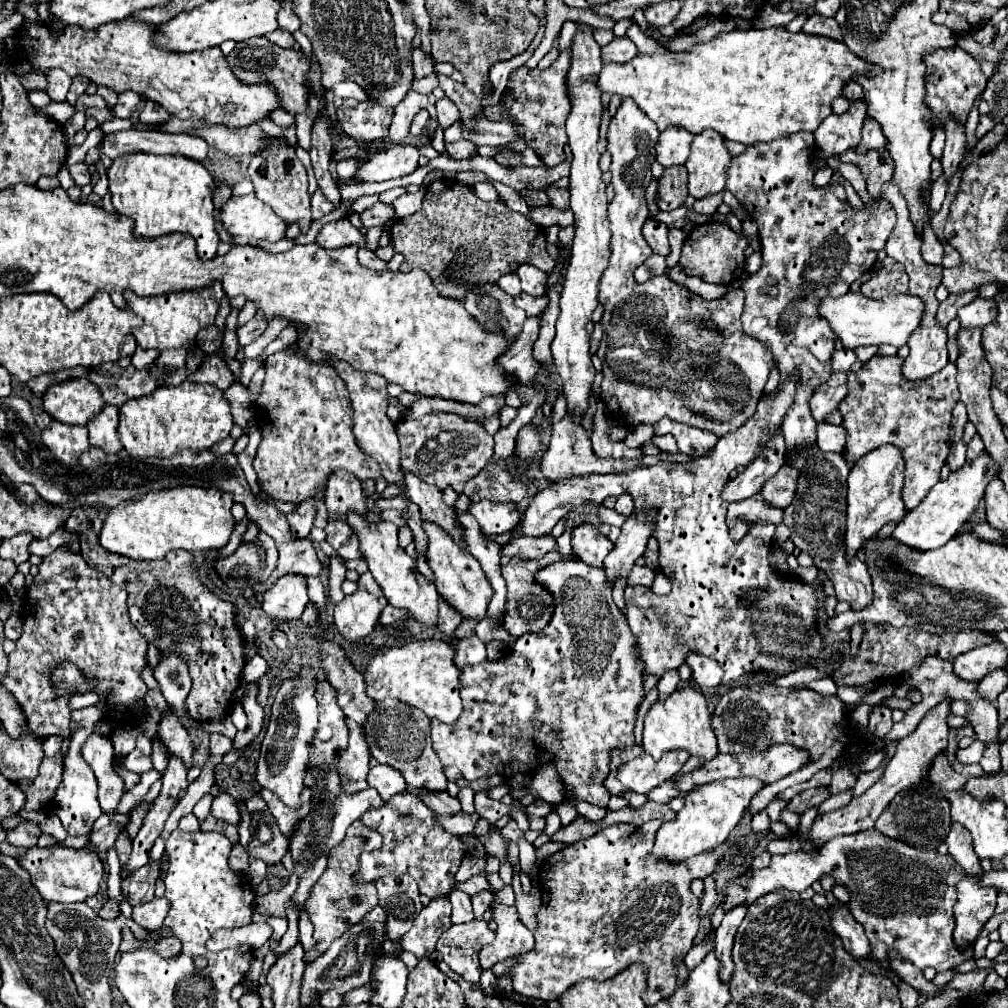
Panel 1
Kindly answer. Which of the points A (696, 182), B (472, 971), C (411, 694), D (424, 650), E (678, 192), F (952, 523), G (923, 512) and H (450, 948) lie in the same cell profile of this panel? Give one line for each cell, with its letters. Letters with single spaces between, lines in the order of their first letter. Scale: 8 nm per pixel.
A
B H
C D
E
F G

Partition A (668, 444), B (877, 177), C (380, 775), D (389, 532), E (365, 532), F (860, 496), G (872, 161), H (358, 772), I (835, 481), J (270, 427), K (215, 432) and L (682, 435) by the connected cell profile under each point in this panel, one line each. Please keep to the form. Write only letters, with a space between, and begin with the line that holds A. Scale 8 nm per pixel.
A
B G
C
D E
F
H
I
J
K
L

